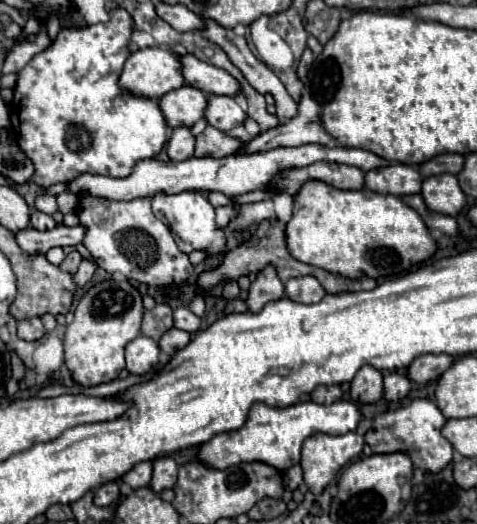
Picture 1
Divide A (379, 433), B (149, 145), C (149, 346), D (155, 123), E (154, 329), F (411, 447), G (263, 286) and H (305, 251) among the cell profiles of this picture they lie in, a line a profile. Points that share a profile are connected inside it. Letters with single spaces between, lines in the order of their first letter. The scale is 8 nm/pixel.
A F
B D
C
E
G
H

